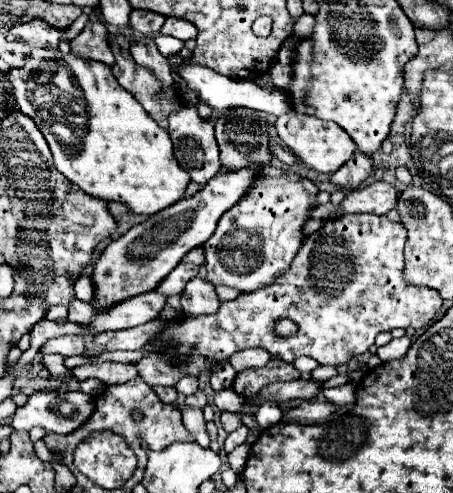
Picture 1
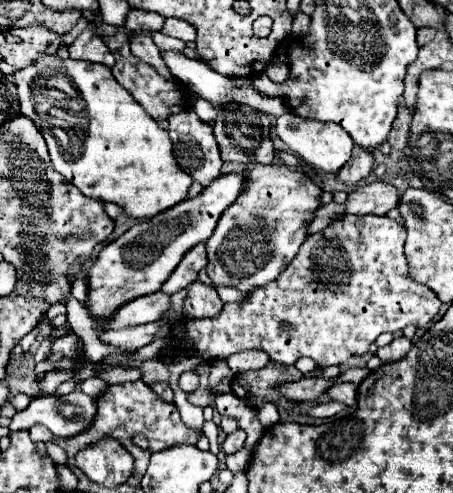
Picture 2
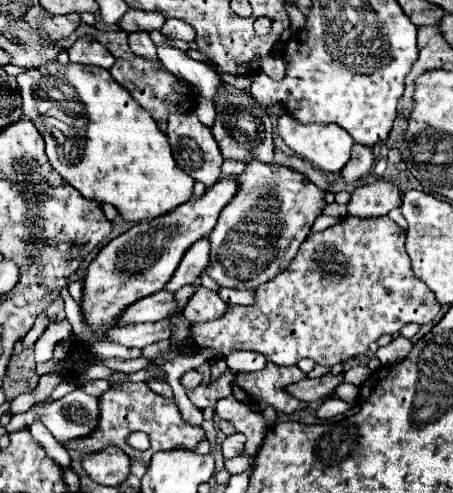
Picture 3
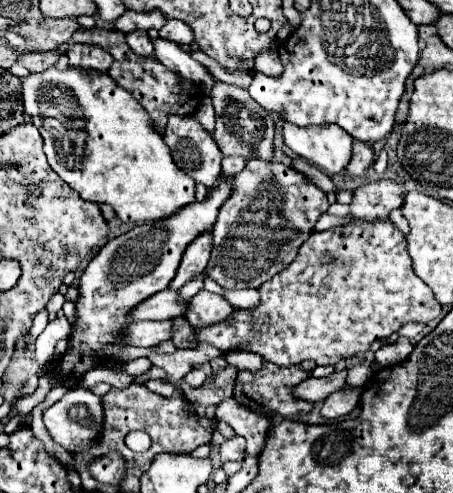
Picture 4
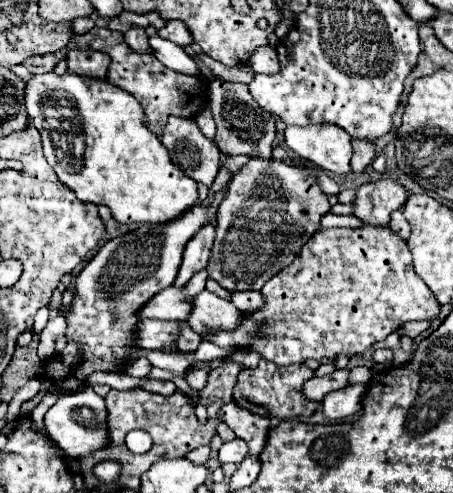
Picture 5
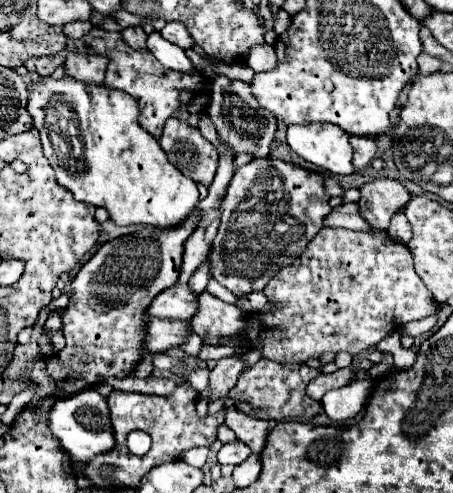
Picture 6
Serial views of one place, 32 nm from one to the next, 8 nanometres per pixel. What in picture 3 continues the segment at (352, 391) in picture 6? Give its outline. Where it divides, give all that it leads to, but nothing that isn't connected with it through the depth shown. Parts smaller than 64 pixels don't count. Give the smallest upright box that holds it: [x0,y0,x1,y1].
[316,398,350,418]

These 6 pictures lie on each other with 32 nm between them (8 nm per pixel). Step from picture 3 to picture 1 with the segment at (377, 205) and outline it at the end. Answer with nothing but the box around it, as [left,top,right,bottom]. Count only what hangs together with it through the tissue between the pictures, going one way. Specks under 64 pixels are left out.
[340,182,398,216]

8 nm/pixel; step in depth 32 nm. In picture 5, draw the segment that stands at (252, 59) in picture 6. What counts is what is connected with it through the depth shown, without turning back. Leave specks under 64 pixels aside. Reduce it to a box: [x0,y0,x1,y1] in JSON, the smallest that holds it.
[252,46,280,74]

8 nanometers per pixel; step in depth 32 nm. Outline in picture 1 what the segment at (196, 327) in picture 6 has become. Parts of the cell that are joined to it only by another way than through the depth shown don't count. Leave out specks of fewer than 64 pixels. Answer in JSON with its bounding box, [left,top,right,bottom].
[180,276,220,316]

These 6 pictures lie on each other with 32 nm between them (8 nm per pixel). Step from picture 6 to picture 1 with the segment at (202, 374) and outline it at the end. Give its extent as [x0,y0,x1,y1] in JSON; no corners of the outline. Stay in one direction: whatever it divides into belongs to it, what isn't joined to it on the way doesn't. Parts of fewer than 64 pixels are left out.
[176,376,198,396]

